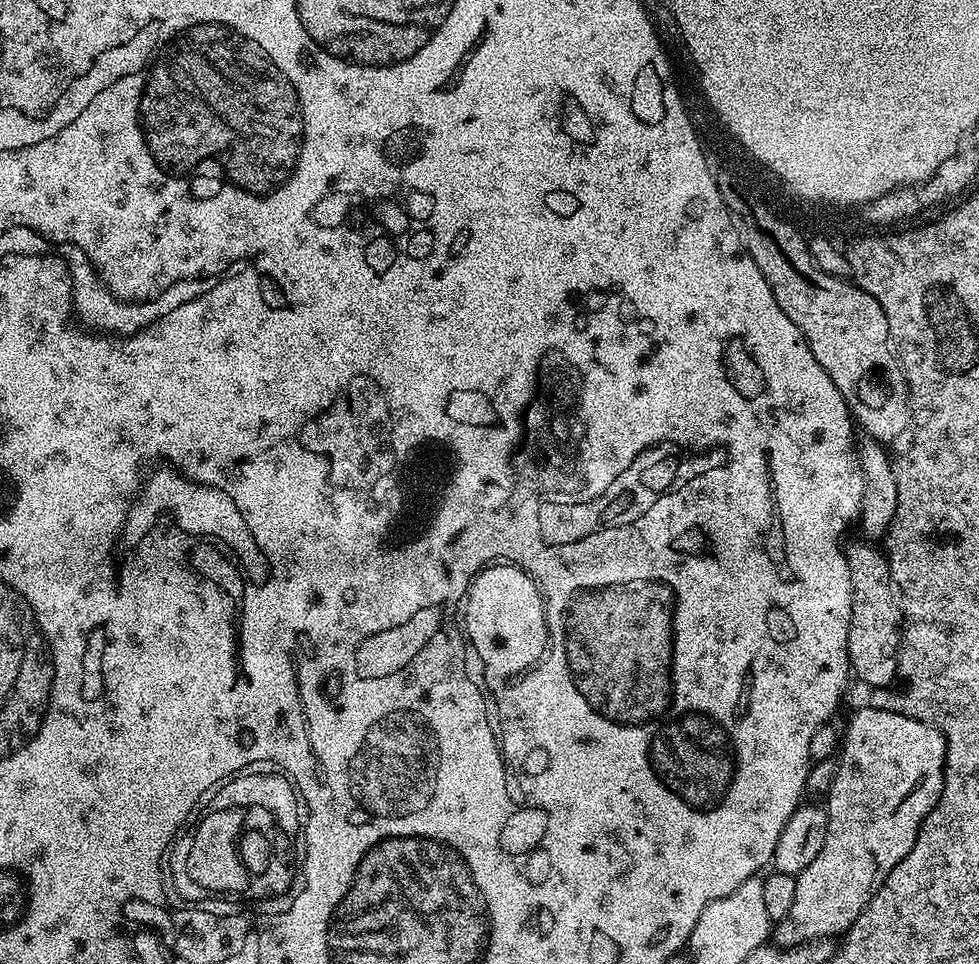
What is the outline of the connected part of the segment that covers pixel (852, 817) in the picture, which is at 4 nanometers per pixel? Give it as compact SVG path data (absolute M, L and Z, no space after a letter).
M871 706L860 708L853 714L848 729L842 732L837 773L826 797L826 842L822 842L818 858L814 858L814 862L810 862L810 866L796 877L794 904L788 914L775 921L770 932L775 947L793 948L809 944L811 940L836 938L852 927L864 907L872 901L872 896L886 882L890 870L910 854L918 838L920 824L926 814L934 810L944 785L947 745L936 725L927 720L915 720L906 714Z

